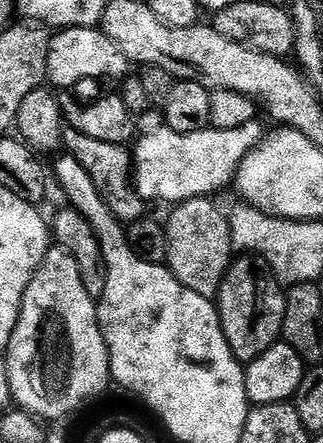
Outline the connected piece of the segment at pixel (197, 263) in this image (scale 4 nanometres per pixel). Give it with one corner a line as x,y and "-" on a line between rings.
209,198
200,200
185,200
182,204
176,205
169,216
169,221
164,221
163,227
167,238
167,267
173,273
173,277
187,290
195,290
195,294
216,297
217,291
221,289
223,278
228,274
229,269
235,259
235,249
231,230
229,229
229,216
221,213
213,205
214,201

